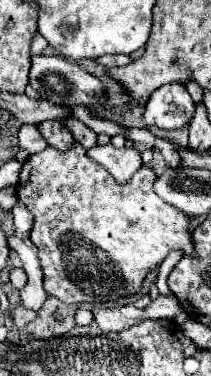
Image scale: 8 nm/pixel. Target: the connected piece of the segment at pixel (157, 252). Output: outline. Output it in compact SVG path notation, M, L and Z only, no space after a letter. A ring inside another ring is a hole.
M75 143L75 149L71 149L71 153L59 153L55 147L47 147L45 151L37 153L37 155L31 155L25 163L23 163L23 169L21 169L21 181L19 181L19 187L17 187L17 193L19 193L19 199L25 203L25 207L33 213L33 243L39 247L39 263L41 263L41 269L45 273L45 279L43 279L43 285L45 285L45 291L57 299L61 299L63 303L85 303L85 301L117 301L121 297L127 297L127 295L135 295L141 291L141 285L147 277L147 273L151 269L155 269L157 265L161 265L165 261L165 257L171 253L171 251L181 251L183 255L193 255L195 253L195 245L193 245L193 239L191 239L191 217L185 215L183 211L171 207L169 203L165 203L155 191L153 191L153 183L155 183L157 175L151 167L141 167L131 181L127 181L125 185L117 183L113 179L113 175L103 169L99 163L91 161L89 157L85 157L85 149Z

